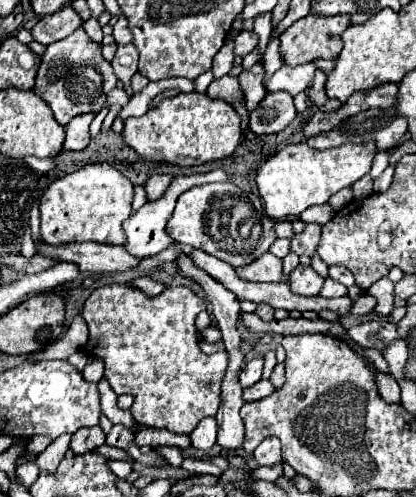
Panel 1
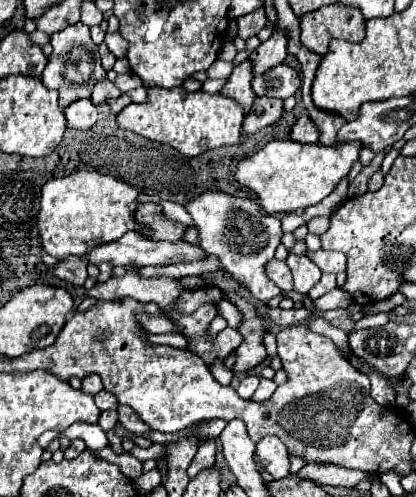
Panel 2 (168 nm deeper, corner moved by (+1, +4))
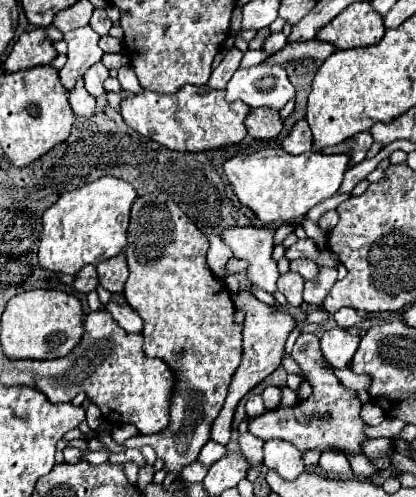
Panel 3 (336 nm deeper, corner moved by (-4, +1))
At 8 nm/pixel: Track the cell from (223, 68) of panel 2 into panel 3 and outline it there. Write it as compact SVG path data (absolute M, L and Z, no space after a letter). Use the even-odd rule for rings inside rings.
M247 50L243 54L243 60L241 60L241 68L247 68L247 66L255 66L255 64L261 64L263 60L267 60L269 54L265 50Z

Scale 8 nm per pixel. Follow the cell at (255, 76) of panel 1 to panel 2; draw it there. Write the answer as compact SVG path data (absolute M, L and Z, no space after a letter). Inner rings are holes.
M274 31L272 37L262 43L252 55L250 55L250 61L252 61L252 73L254 75L262 75L266 73L268 69L284 63L288 51L286 51L286 35L282 35L282 31Z

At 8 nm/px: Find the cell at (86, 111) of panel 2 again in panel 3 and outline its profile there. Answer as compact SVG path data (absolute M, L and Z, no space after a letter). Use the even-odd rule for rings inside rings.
M79 78L73 88L75 90L69 92L69 102L71 102L73 112L77 116L91 116L95 110L95 98L83 88L83 78Z

